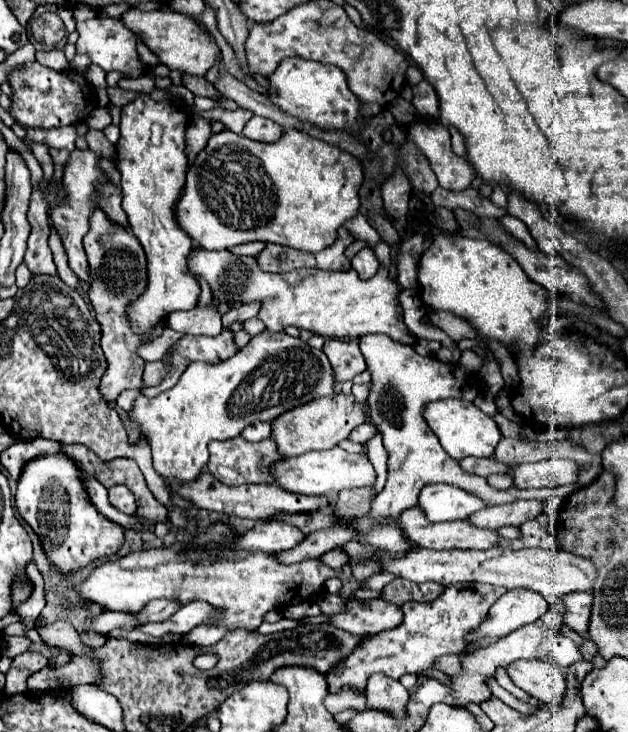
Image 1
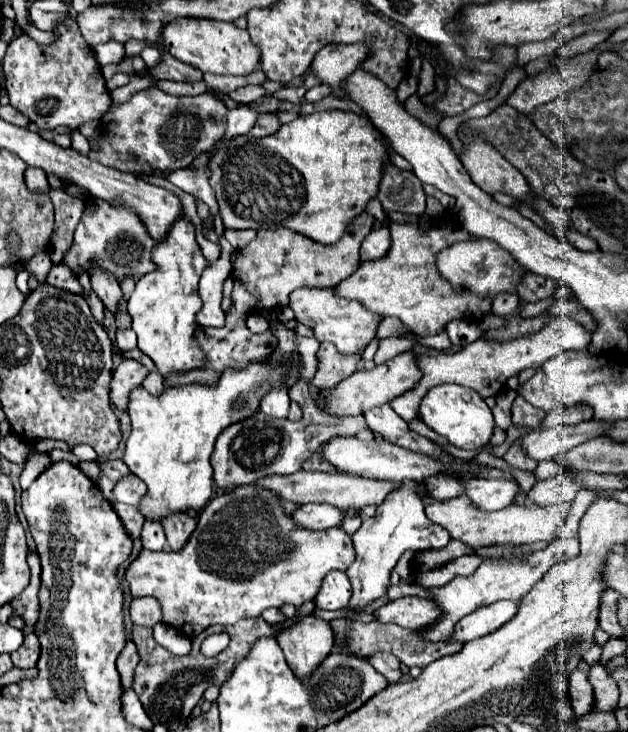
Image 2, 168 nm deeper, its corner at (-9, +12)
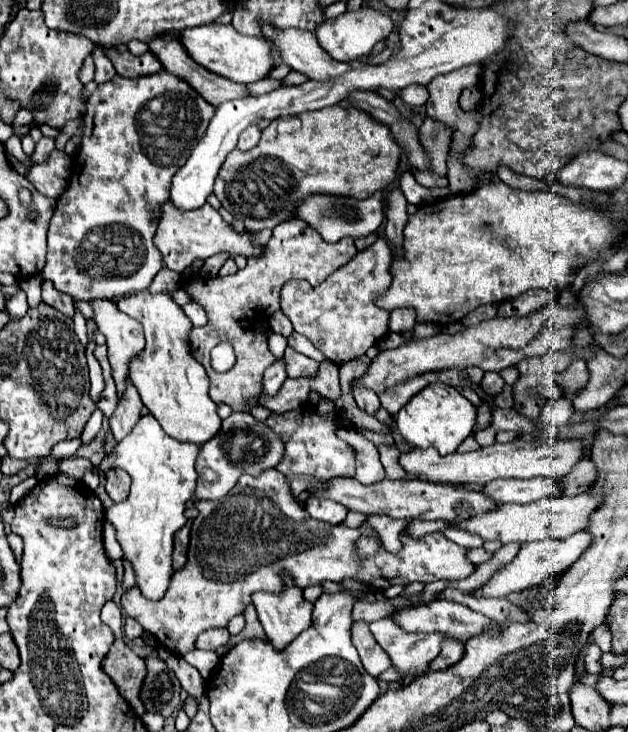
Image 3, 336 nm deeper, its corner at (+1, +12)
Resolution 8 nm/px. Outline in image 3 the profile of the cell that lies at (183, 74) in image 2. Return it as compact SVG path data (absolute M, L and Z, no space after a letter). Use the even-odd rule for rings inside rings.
M106 48L106 56L116 68L116 74L124 78L138 78L162 70L162 64L150 52L146 52L144 56L134 56L130 52L118 52L116 48Z

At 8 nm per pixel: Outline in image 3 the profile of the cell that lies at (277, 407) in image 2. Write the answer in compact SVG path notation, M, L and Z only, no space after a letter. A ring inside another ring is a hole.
M276 360L272 366L266 368L264 372L264 388L262 394L266 396L274 396L274 392L278 392L278 388L282 386L282 382L288 378L286 374L286 364L284 360Z

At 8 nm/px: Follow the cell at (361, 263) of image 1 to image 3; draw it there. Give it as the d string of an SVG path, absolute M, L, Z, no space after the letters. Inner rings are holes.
M378 238L370 248L358 252L346 266L338 268L338 272L316 288L304 280L290 280L282 288L282 312L290 318L294 330L304 334L328 360L346 364L366 354L368 348L388 334L390 312L376 306L376 298L390 288L390 264L390 248L384 238Z

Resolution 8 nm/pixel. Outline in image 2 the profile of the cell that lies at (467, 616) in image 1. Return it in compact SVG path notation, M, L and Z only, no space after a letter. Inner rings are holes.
M558 538L554 540L550 546L546 546L544 550L532 552L528 556L526 562L508 562L508 564L496 564L496 562L482 562L478 566L478 570L472 576L456 576L454 580L450 580L448 584L440 586L440 588L430 588L430 594L434 596L434 604L440 608L442 616L440 620L436 620L434 624L430 624L428 628L420 630L420 636L424 636L430 642L442 642L442 640L450 640L454 634L454 626L468 614L472 614L474 610L488 606L496 600L516 600L526 596L532 586L544 576L544 572L548 572L548 568L552 568L558 562L570 560L572 556L576 556L580 552L580 542L578 538Z

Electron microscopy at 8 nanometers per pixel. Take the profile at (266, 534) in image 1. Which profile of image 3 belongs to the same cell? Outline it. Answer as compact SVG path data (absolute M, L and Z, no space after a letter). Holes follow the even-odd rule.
M310 498L306 502L306 510L316 520L322 520L328 524L340 524L348 514L346 506L342 506L334 500L328 500L328 498Z

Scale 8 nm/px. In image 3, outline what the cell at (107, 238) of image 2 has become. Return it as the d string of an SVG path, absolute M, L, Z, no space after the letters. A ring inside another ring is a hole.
M160 70L152 76L140 76L140 78L120 78L114 76L112 80L100 84L96 92L90 96L86 104L86 114L84 114L84 136L82 136L82 146L78 156L74 158L74 170L72 170L72 184L56 198L56 208L54 216L50 220L50 230L48 230L48 252L46 252L46 266L42 270L42 278L50 280L60 292L78 298L78 300L94 300L94 298L112 298L112 296L126 296L130 292L140 292L146 290L152 282L152 278L158 274L162 268L162 254L154 246L154 234L158 226L158 218L162 214L162 204L170 198L170 180L186 164L190 152L194 150L194 144L204 136L216 108L208 104L186 80Z

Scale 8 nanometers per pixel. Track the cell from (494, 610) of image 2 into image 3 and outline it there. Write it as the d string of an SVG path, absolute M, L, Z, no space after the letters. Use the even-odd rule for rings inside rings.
M382 618L368 624L376 642L388 654L392 668L400 674L400 680L406 676L418 678L430 670L430 662L438 656L440 644L448 636L434 634L414 634L402 630L392 618Z

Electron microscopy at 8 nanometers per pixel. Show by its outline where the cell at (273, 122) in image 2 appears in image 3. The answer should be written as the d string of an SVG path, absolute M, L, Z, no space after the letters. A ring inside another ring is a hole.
M250 126L250 128L246 128L246 130L240 134L240 138L238 138L238 148L240 148L240 150L250 150L250 148L254 148L254 146L258 144L258 140L260 140L260 128L258 128L258 126Z

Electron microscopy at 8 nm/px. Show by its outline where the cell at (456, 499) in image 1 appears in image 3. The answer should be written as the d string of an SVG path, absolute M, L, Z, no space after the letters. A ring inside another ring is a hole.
M530 478L530 480L494 480L484 488L486 496L498 504L526 504L540 498L562 496L562 486L554 478Z

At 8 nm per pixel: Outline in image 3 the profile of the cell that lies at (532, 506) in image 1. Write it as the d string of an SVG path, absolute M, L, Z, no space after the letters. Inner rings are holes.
M590 458L582 460L582 464L578 464L578 468L574 468L574 472L570 472L570 476L562 478L562 488L566 488L566 496L576 496L586 492L596 480L596 466Z

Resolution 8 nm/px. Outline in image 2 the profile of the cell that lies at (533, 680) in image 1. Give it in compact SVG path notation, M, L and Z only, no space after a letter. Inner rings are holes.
M572 670L568 674L568 692L576 716L584 716L592 710L592 686L588 684L586 674L582 674L580 670Z

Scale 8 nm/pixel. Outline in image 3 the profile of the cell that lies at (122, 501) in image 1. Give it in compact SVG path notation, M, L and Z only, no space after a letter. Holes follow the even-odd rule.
M122 468L106 472L106 492L114 502L124 502L130 492L130 474Z

